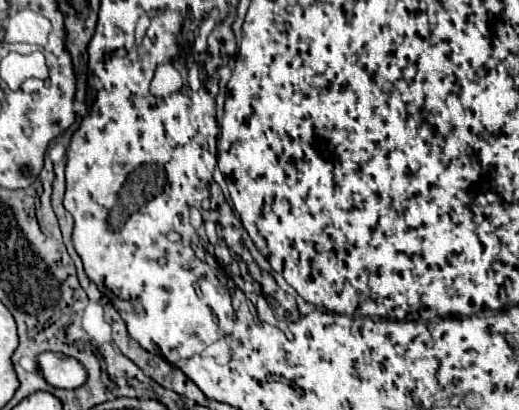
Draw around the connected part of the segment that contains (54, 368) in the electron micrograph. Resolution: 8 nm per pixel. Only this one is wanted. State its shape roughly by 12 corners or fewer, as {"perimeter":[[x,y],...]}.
{"perimeter":[[45,351],[37,367],[51,387],[77,389],[83,365],[67,355]]}

